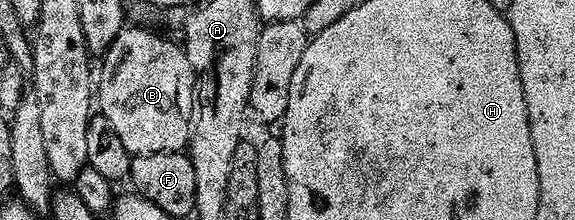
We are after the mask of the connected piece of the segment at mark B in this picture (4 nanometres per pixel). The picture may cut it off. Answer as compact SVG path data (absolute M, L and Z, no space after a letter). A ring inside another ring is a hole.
M125 28L114 44L103 55L104 67L98 70L98 110L110 124L114 124L122 144L133 156L151 154L179 154L189 149L196 117L198 95L196 73L188 59L188 51L179 41L171 42L148 30Z

